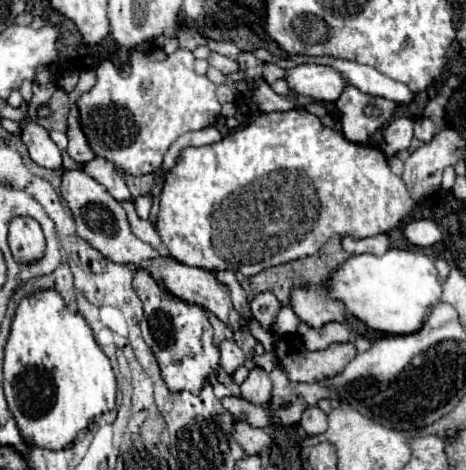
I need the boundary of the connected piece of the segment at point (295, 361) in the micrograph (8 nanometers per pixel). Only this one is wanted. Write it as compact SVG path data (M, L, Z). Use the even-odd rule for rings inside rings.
M286 334L278 338L274 354L278 358L278 366L292 382L318 382L342 372L344 366L356 356L356 348L348 342L332 344L320 352L310 352L298 334Z

